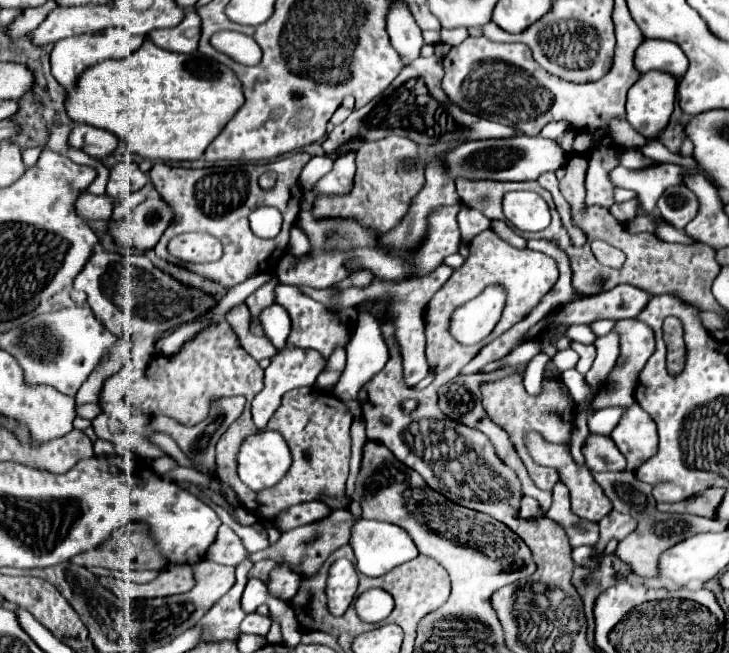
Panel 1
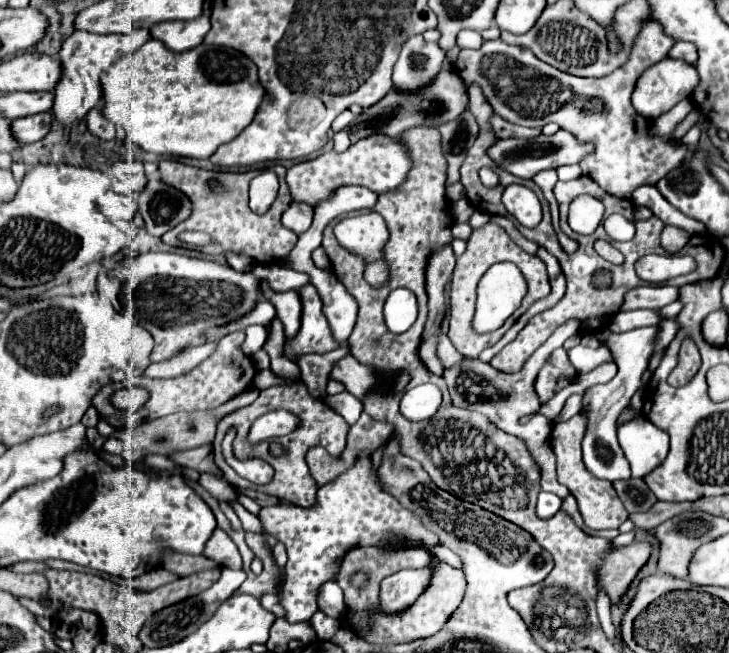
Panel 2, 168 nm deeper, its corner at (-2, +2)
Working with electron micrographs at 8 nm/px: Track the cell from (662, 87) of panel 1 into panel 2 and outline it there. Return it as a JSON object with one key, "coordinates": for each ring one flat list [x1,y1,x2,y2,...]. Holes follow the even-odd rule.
{"coordinates":[[663,58,661,62,657,62,655,66,647,68,635,86,633,92,633,108,637,114,641,114,643,118,655,120,661,114,669,112,677,102,681,102,683,98,689,98,693,88,697,86,697,70,695,66,683,62,683,60,671,60,671,58]]}

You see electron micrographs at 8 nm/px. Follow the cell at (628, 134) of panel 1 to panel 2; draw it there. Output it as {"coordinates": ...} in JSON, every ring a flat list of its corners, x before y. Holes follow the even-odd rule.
{"coordinates":[[693,126,681,140,677,140,677,144,683,144,683,146,687,146,689,150,691,148,695,148,697,146,697,140,699,140,699,134,701,134,701,130,697,128,697,126]]}

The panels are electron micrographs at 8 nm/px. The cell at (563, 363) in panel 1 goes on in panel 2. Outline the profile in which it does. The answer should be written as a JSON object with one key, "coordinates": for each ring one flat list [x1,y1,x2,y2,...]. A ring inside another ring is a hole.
{"coordinates":[[601,344,597,350,591,350,591,348,585,348,585,346,575,346,575,348,567,350,567,356,569,356,569,362,575,366,575,370,577,370,579,374,591,372,591,370,597,368,599,364,613,360,613,358,611,358,611,352,609,352,607,346,603,346,603,344]]}

